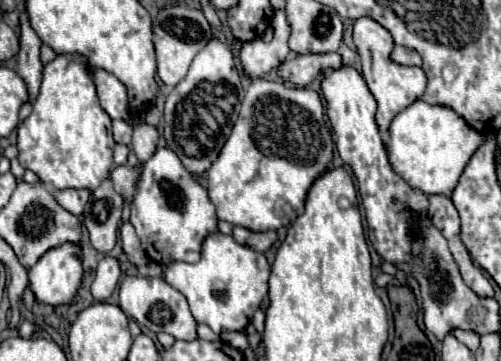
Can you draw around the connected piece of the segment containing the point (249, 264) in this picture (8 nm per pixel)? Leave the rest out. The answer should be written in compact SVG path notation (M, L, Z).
M215 232L203 240L201 260L195 264L171 262L165 270L165 282L187 298L191 314L197 322L207 324L213 332L239 332L253 320L255 310L267 296L269 274L271 266L263 254L237 244L227 234Z

